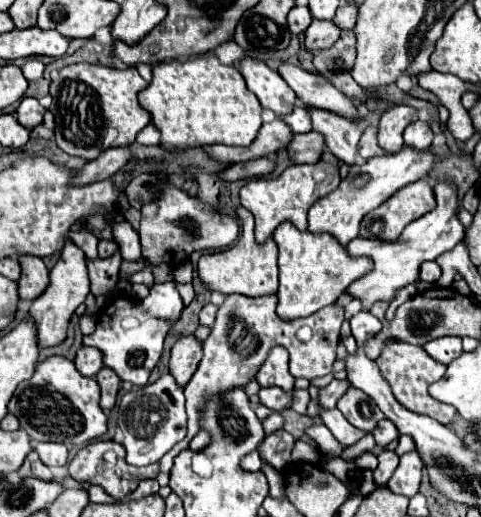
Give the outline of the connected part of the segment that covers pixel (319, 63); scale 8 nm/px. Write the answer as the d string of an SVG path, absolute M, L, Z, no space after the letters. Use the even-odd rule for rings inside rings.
M343 31L339 41L325 51L315 53L313 65L319 75L329 79L339 91L343 91L351 99L367 99L363 93L363 87L359 87L349 69L355 61L355 33L353 31Z

